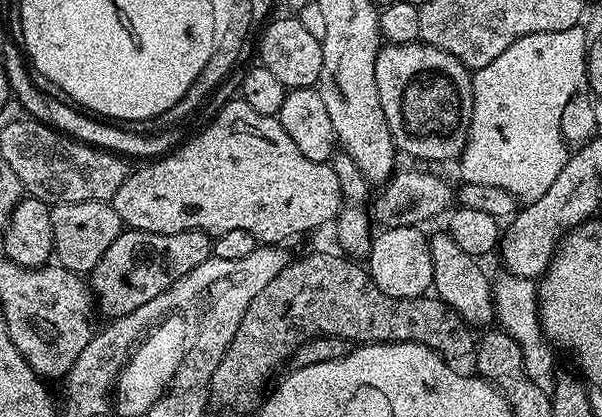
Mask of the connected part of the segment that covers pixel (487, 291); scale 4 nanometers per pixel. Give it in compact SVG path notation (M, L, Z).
M439 229L435 236L430 236L429 257L433 257L434 294L448 307L452 307L472 328L486 328L490 324L487 322L495 319L495 296L492 280L487 280L487 275L479 264L482 262L476 256L463 252L457 241L453 241L453 237L443 229Z

